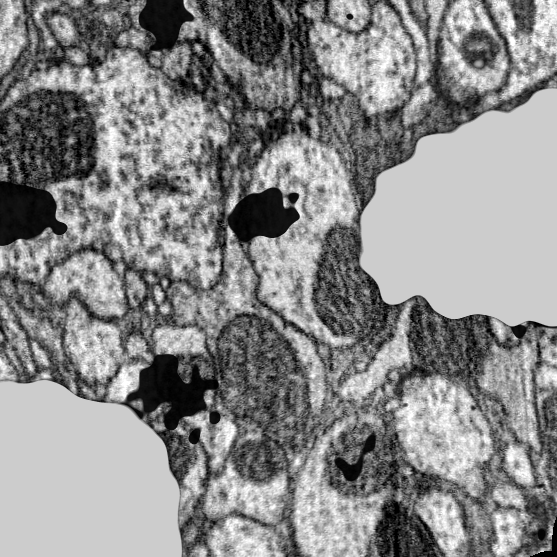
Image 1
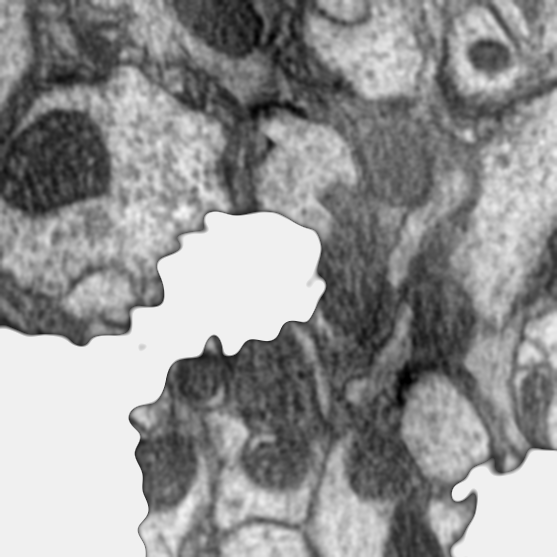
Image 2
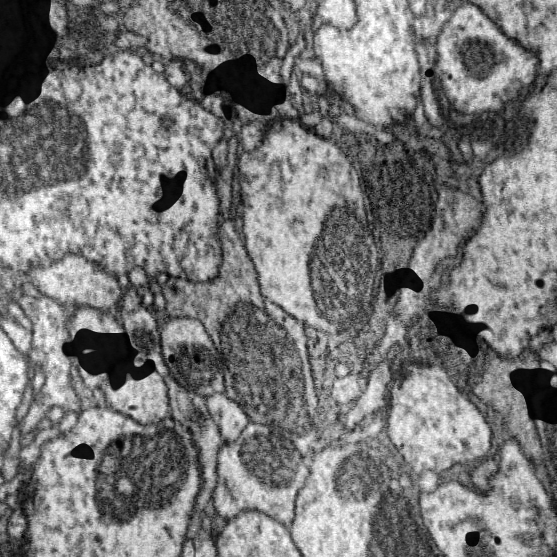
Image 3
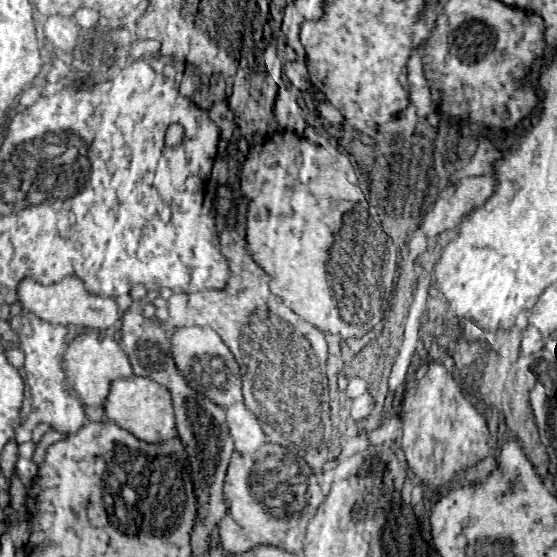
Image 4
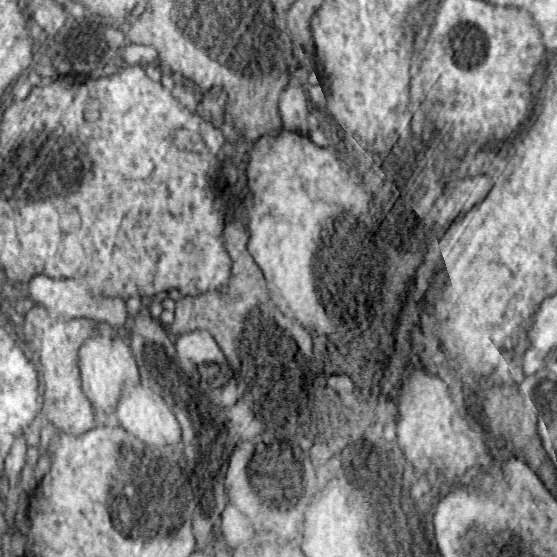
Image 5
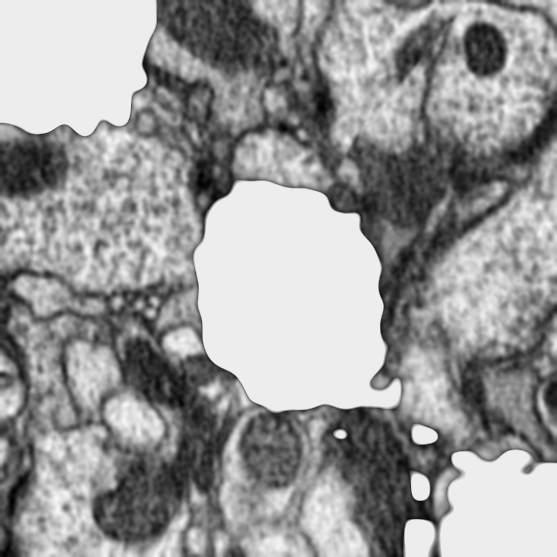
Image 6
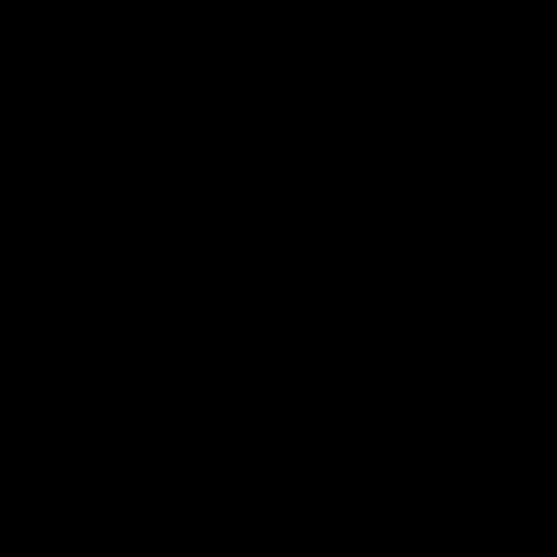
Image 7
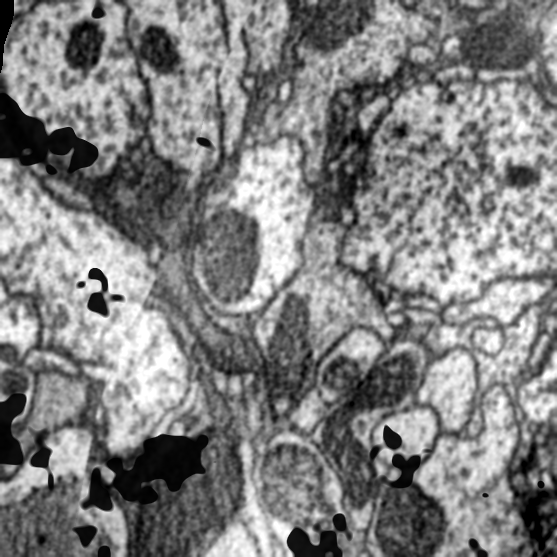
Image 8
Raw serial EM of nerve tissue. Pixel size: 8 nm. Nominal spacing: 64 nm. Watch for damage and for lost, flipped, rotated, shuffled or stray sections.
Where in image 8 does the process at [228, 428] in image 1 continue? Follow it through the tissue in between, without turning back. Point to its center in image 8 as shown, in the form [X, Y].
[310, 412]

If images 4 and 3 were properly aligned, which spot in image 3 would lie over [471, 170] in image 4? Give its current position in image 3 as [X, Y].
[469, 189]

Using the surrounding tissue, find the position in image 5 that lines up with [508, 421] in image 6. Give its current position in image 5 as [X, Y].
[511, 447]

